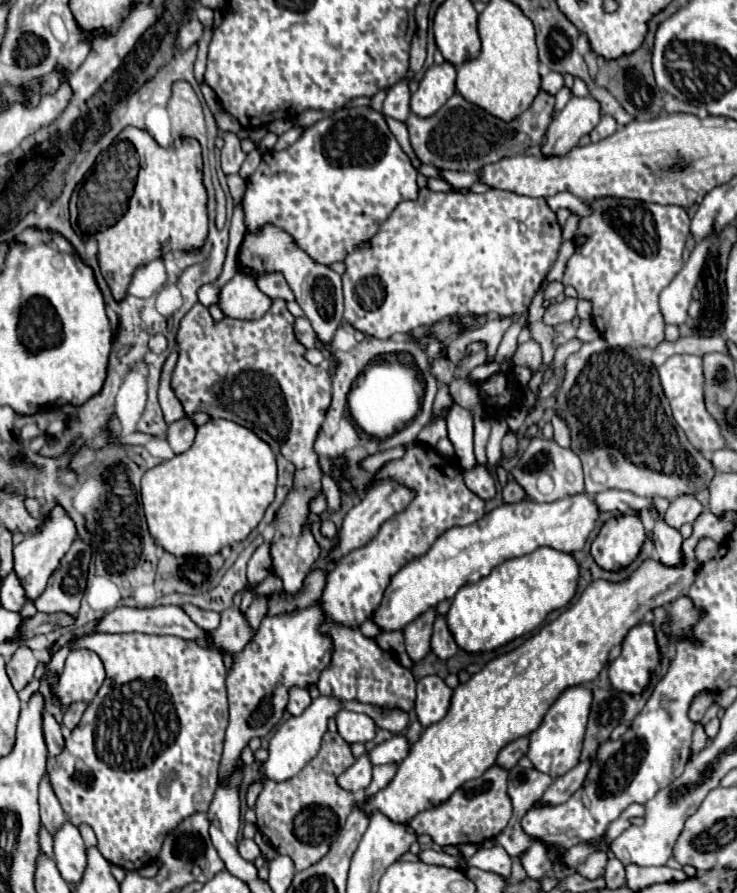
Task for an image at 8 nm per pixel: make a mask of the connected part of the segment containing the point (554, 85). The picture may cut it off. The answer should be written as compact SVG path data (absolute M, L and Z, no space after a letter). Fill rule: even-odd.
M548 73L542 77L542 91L548 91L548 95L556 95L564 87L564 77L560 73Z

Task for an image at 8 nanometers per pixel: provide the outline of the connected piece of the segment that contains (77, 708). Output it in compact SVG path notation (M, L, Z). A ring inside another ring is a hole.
M74 703L74 705L70 705L68 711L66 711L66 715L64 715L62 727L64 727L66 731L72 731L72 729L78 725L84 709L86 709L86 703Z

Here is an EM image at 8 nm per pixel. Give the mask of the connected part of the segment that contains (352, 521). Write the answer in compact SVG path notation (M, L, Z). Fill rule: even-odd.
M382 481L382 483L378 483L356 507L352 507L352 509L348 511L348 515L344 517L344 523L342 523L342 527L340 527L340 531L338 531L336 545L330 549L330 553L328 553L326 559L328 559L328 561L338 561L340 557L348 555L350 551L354 551L354 549L366 545L366 543L378 533L380 525L382 525L386 519L390 519L392 515L400 513L400 511L410 503L410 499L412 499L412 491L410 491L410 489L400 487L398 483L392 483L392 481Z

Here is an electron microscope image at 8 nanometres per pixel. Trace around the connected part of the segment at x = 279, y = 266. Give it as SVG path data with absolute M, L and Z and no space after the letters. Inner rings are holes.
M266 223L260 231L246 229L238 253L238 265L240 271L252 275L254 279L266 273L282 273L294 291L298 305L304 309L314 331L318 333L318 339L326 345L326 349L330 349L330 341L342 323L344 313L342 280L336 271L322 263L316 263L306 251L300 251L300 247L296 247L296 241L286 231L280 231L280 227L272 223Z

